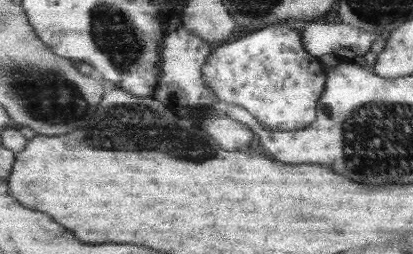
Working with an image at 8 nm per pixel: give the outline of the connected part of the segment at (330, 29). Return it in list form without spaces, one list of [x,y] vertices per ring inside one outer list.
[[[310,22],[306,28],[304,28],[304,32],[300,32],[302,35],[302,40],[304,41],[305,45],[305,51],[308,53],[313,53],[314,56],[322,56],[322,54],[336,54],[338,58],[354,58],[354,56],[362,56],[362,54],[366,54],[366,52],[369,51],[369,46],[371,42],[374,42],[376,38],[382,38],[384,41],[387,39],[387,36],[389,35],[386,34],[386,36],[382,36],[382,34],[368,34],[368,32],[362,32],[362,29],[359,28],[354,28],[354,26],[350,26],[349,24],[336,24],[336,23],[325,23],[325,22]]]

